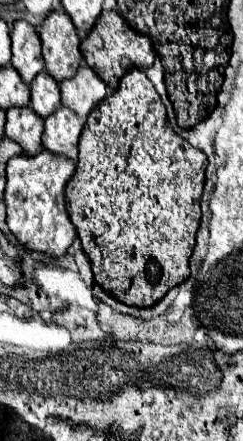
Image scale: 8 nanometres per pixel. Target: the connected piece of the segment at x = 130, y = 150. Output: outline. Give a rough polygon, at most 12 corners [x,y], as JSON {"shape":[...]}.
{"shape":[[142,69],[92,109],[66,185],[96,283],[188,279],[206,155]]}

